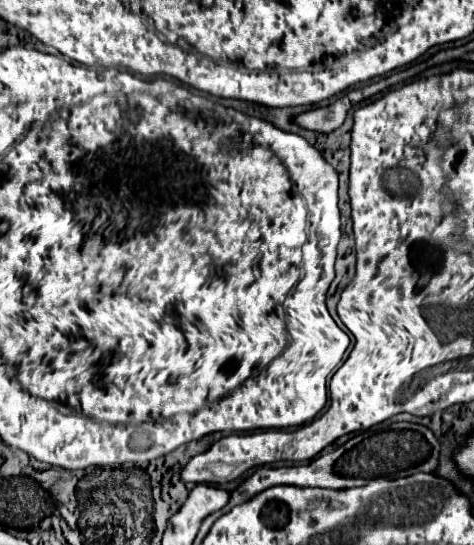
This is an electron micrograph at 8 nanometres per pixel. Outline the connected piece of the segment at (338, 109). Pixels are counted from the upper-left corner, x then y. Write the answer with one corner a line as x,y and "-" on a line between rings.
392,74
390,78
384,78
384,82
378,82
378,84
370,84
370,86
364,86
364,88
356,88
356,90
350,90
348,94
344,94
342,98
338,98
334,104
328,104
328,106
320,106
320,108
314,108
314,110
306,110
302,114
296,116
296,124
306,128
306,130
316,130
316,132
332,132
336,130
338,126
342,126
344,118
346,118
346,112
362,102
364,98
370,98
372,94
392,86
392,84
398,84
398,82
404,82
406,78
400,78
402,74

